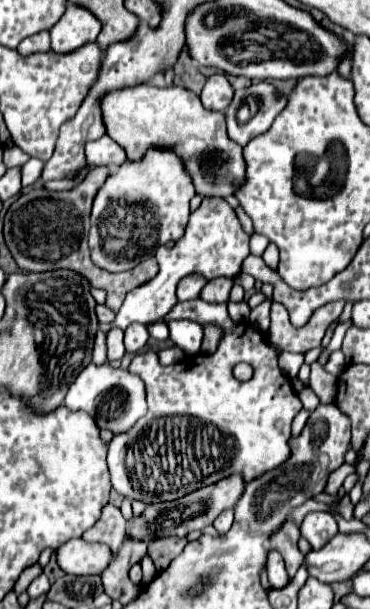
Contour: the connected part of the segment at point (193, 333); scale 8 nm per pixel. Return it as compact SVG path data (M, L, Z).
M189 319L169 321L169 339L185 353L185 355L197 355L203 339L203 327Z

